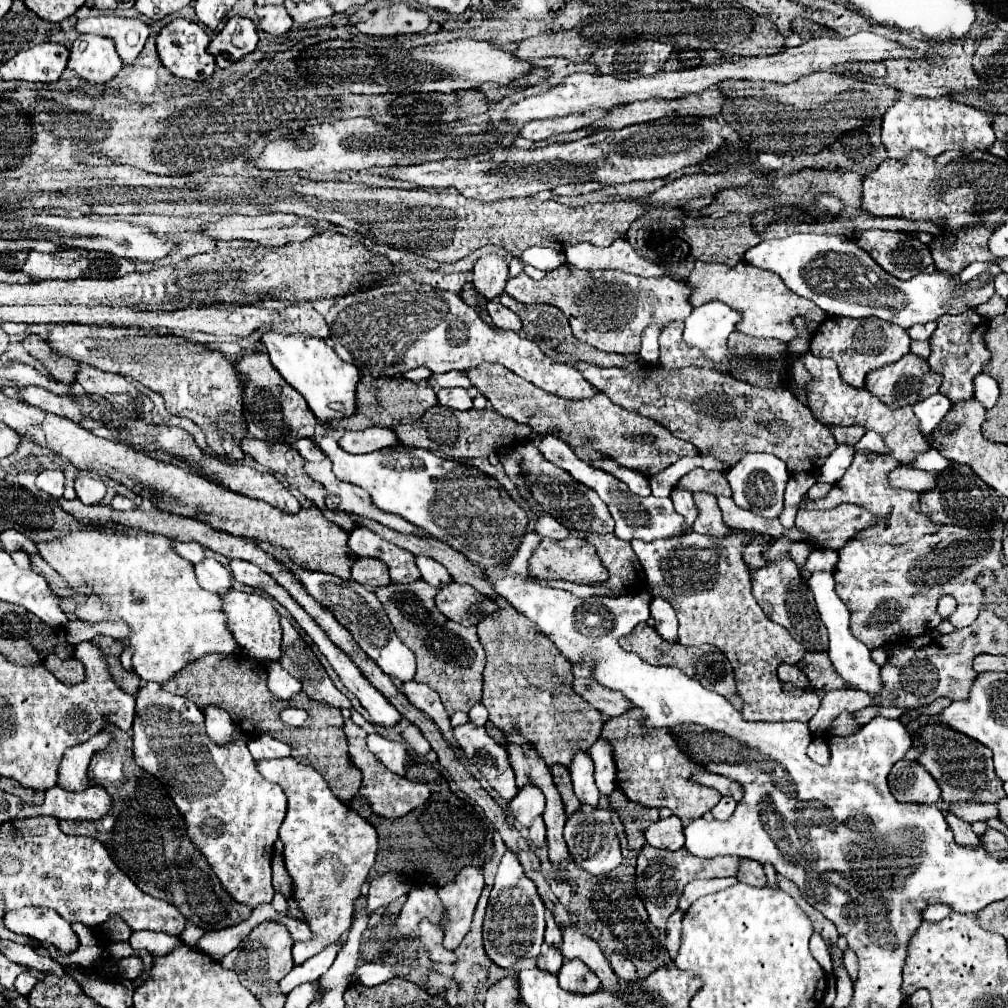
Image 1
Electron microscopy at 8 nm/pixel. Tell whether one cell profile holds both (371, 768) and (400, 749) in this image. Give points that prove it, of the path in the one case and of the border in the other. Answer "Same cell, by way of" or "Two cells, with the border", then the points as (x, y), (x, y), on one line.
Two cells, with the border (367, 734), (366, 743), (374, 757), (382, 765), (385, 765), (386, 769), (393, 771), (397, 775), (405, 776)

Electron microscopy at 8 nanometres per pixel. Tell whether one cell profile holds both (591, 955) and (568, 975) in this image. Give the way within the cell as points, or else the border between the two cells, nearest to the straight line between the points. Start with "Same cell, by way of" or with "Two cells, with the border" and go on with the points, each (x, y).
Two cells, with the border (564, 960), (572, 960), (576, 958), (586, 963), (586, 965), (589, 966), (589, 968), (593, 970), (593, 972), (600, 978), (601, 988)

